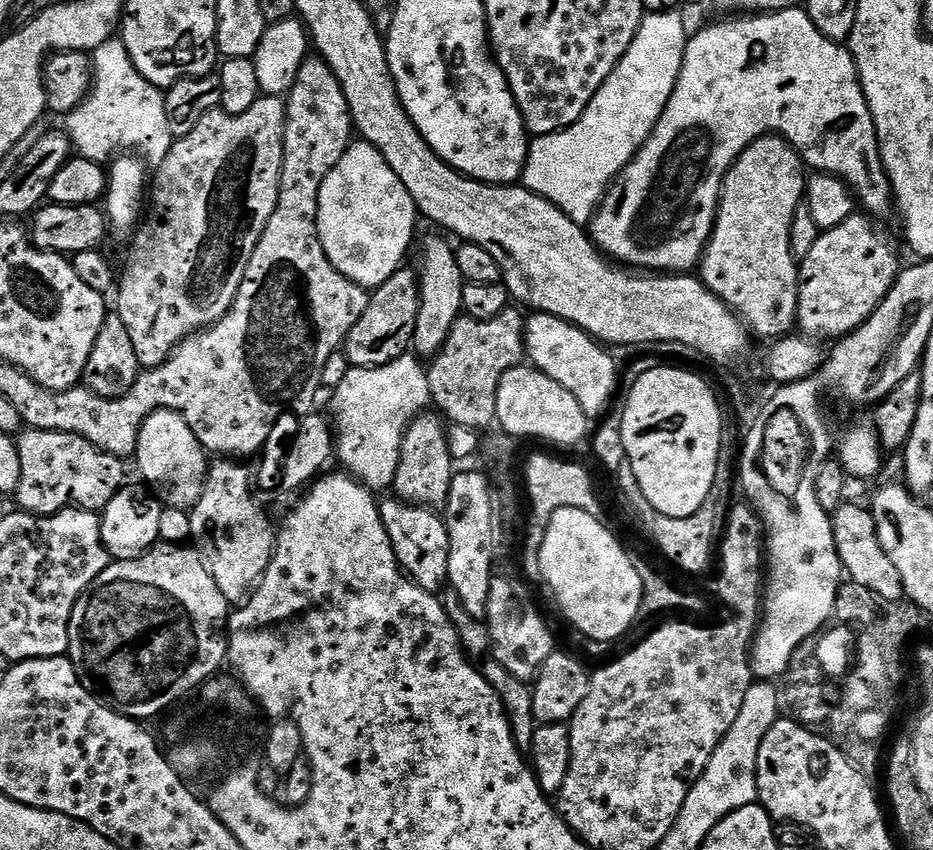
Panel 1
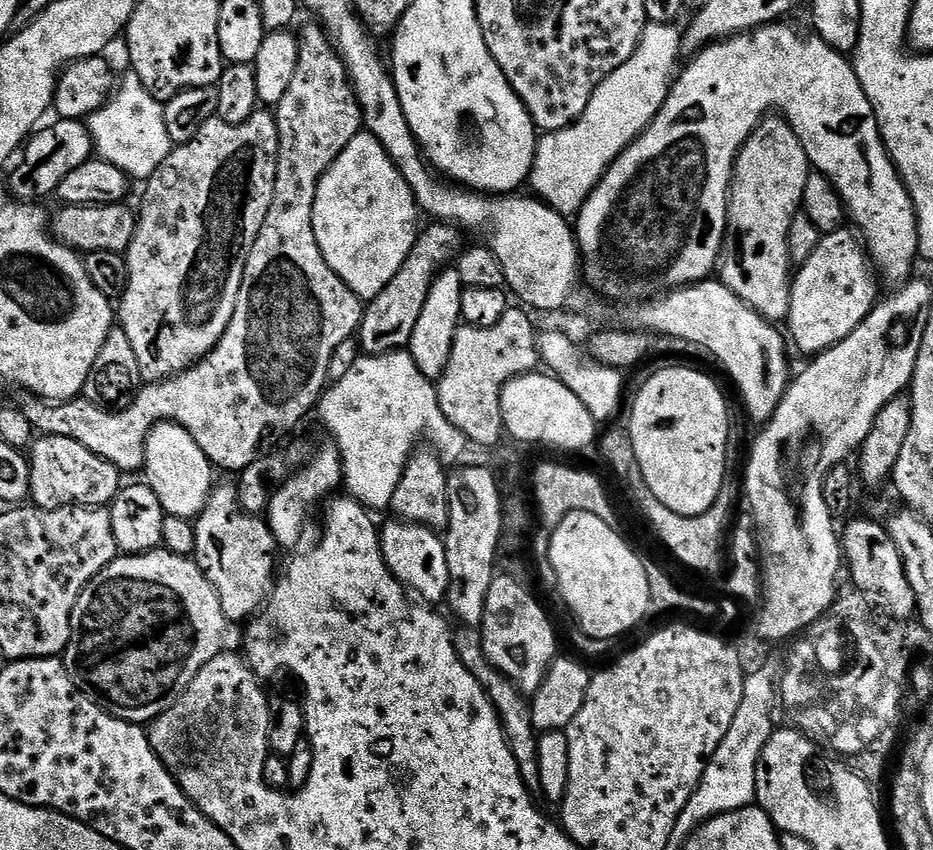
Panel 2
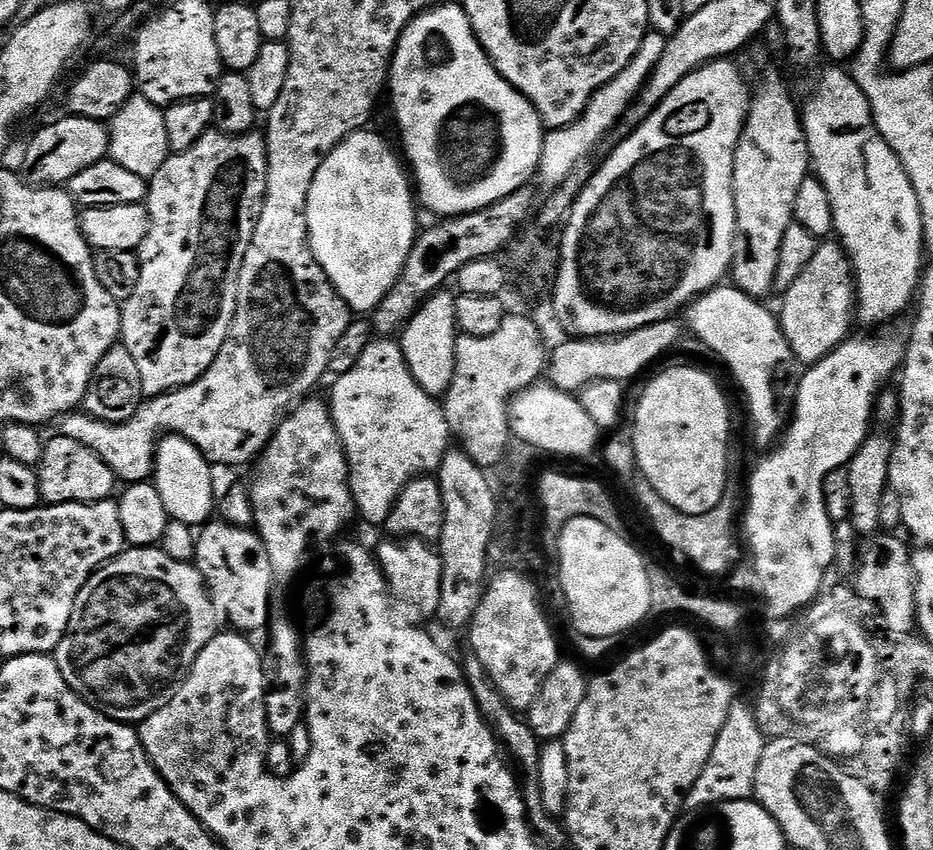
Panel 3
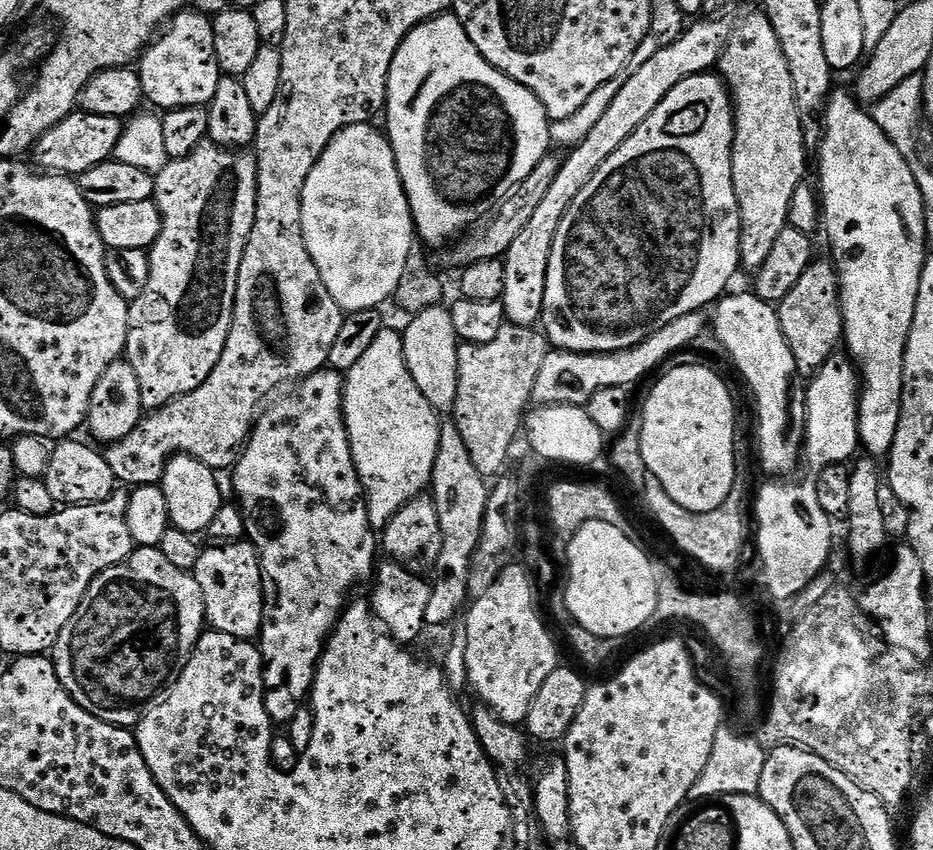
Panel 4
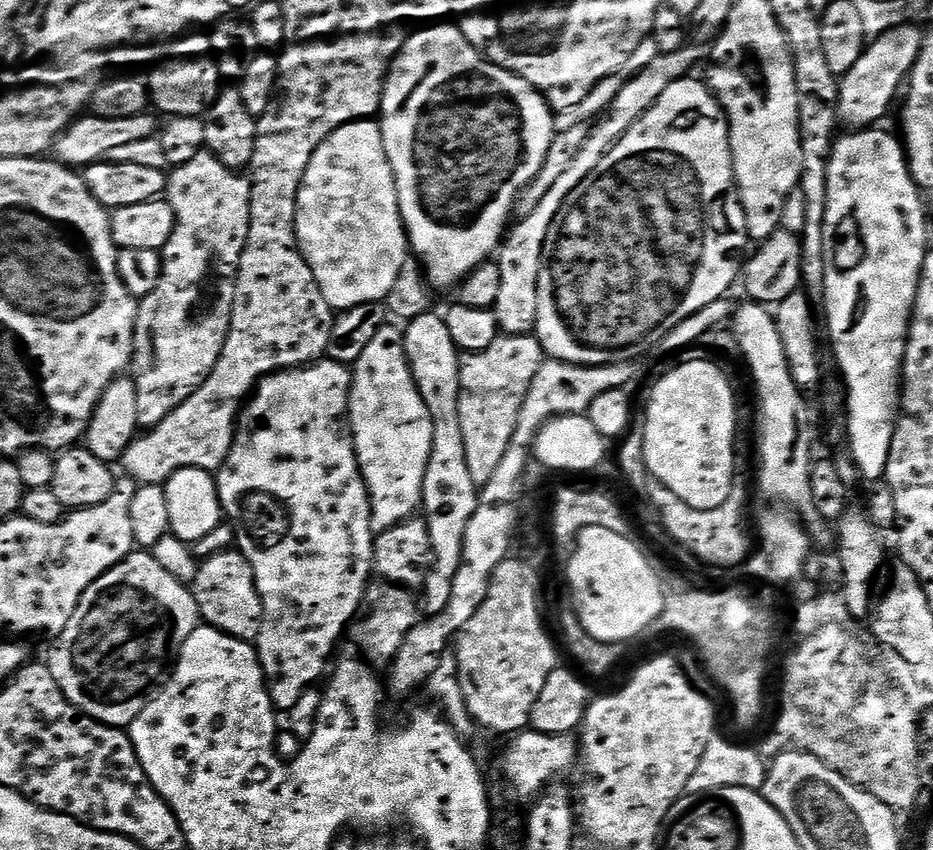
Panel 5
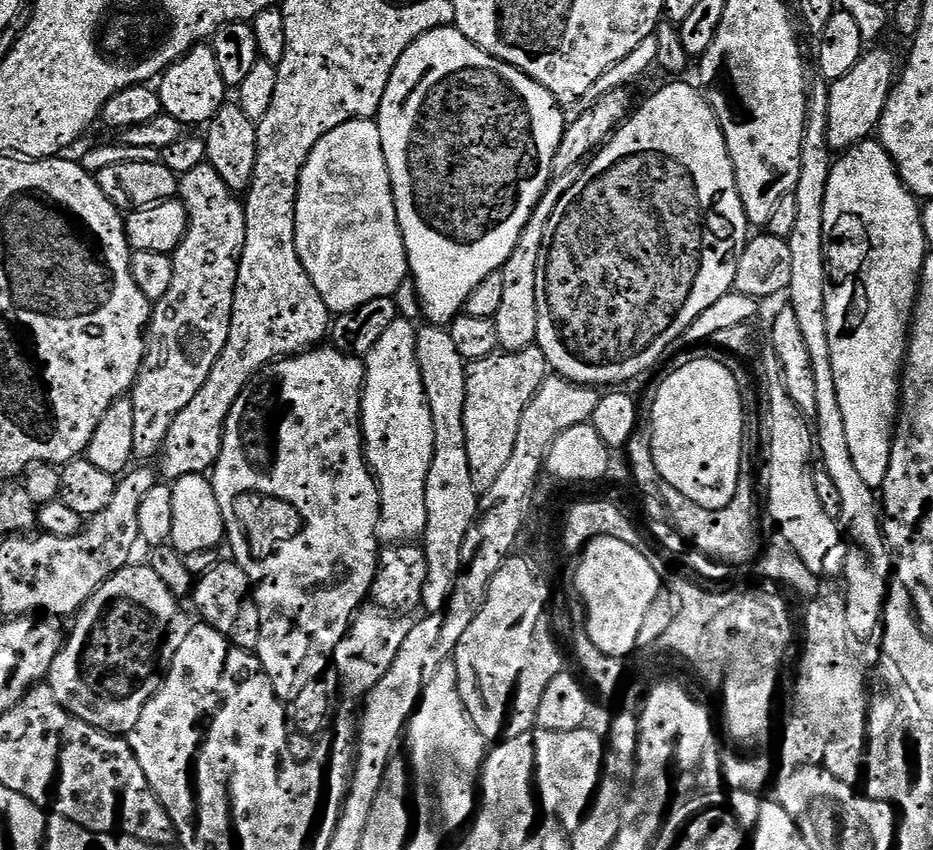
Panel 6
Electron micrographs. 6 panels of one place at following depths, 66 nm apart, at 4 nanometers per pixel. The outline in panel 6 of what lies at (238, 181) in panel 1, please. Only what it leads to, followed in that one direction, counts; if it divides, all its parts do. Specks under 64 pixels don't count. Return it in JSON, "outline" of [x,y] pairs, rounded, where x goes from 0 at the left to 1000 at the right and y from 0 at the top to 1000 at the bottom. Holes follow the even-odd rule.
{"outline":[[[224,192],[208,195],[208,200],[198,202],[192,208],[191,234],[202,248],[202,269],[188,296],[183,298],[186,332],[182,332],[182,341],[178,341],[178,346],[174,346],[174,351],[166,354],[156,387],[154,425],[139,462],[144,478],[141,535],[150,544],[162,542],[159,540],[163,535],[166,538],[175,528],[186,492],[191,492],[191,487],[195,487],[195,482],[204,478],[208,464],[217,459],[221,445],[225,445],[225,435],[229,435],[229,426],[242,407],[249,378],[253,324],[264,289],[262,235],[240,215],[234,207],[233,200],[229,200]]]}

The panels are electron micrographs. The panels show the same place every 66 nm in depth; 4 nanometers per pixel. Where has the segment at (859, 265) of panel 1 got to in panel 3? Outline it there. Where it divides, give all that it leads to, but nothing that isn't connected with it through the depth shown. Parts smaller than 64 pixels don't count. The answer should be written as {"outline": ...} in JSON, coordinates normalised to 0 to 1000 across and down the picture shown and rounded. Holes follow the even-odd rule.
{"outline":[[[880,286],[872,304],[868,304],[868,309],[864,312],[864,318],[860,318],[855,332],[851,332],[851,336],[839,345],[838,353],[840,359],[834,362],[836,386],[859,429],[876,428],[910,399],[913,376],[915,381],[917,332],[913,322],[913,309],[909,307],[909,300],[899,286]]]}

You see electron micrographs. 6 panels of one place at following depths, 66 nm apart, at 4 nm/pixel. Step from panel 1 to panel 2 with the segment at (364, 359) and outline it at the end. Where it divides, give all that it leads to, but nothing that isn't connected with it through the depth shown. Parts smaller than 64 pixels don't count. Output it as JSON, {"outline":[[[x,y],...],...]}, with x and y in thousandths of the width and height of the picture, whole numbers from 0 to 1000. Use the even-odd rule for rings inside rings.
{"outline":[[[463,261],[460,265],[456,273],[453,269],[447,276],[435,308],[431,308],[431,318],[427,318],[427,322],[422,322],[422,327],[414,332],[414,341],[393,354],[384,387],[385,413],[391,419],[418,416],[436,411],[444,393],[444,384],[452,371],[452,360],[457,360],[463,333],[499,291],[498,274],[490,265],[479,261]]]}

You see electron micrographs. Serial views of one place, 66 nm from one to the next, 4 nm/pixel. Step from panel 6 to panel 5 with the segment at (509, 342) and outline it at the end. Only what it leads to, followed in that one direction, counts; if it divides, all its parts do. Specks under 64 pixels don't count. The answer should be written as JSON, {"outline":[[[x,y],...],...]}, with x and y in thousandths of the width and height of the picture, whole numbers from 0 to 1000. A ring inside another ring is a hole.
{"outline":[[[734,54],[721,61],[708,61],[688,84],[672,91],[651,131],[633,149],[630,165],[620,176],[614,193],[601,205],[600,212],[597,212],[596,218],[583,229],[581,238],[577,238],[577,242],[572,242],[572,247],[568,247],[568,252],[556,255],[548,265],[547,276],[534,293],[538,336],[529,366],[536,380],[537,392],[547,395],[565,395],[574,385],[577,322],[581,318],[583,286],[607,238],[607,233],[611,233],[611,228],[615,228],[615,224],[620,224],[620,219],[624,219],[624,214],[628,214],[628,209],[632,209],[632,205],[637,205],[641,191],[645,191],[645,186],[650,186],[650,181],[654,181],[654,176],[667,162],[667,158],[671,158],[671,153],[675,153],[675,148],[680,148],[680,144],[684,144],[684,139],[688,139],[688,134],[692,134],[692,129],[697,129],[697,125],[701,125],[701,120],[705,120],[705,115],[710,115],[710,106],[714,106],[714,101],[718,101],[722,96],[734,93],[741,86],[737,84],[753,66],[756,69],[756,58],[753,61],[752,58],[741,56],[741,54]]]}

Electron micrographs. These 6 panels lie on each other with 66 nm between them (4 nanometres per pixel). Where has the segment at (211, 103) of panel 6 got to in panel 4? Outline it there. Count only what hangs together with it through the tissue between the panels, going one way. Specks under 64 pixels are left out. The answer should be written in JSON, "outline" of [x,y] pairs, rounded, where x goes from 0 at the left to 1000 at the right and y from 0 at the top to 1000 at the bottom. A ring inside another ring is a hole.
{"outline":[[[209,12],[189,15],[179,36],[151,65],[148,84],[152,92],[154,116],[160,124],[163,121],[165,126],[171,127],[167,129],[218,127],[226,122],[238,88],[234,64],[229,64],[226,22]]]}

